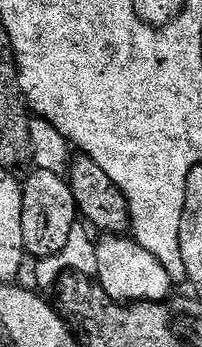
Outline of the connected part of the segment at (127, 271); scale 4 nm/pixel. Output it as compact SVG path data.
M104 234L99 239L95 241L98 258L95 279L108 295L109 301L121 304L139 304L141 300L163 302L173 295L174 282L170 274L166 274L162 262L158 262L150 250L142 250L135 239L124 234Z

